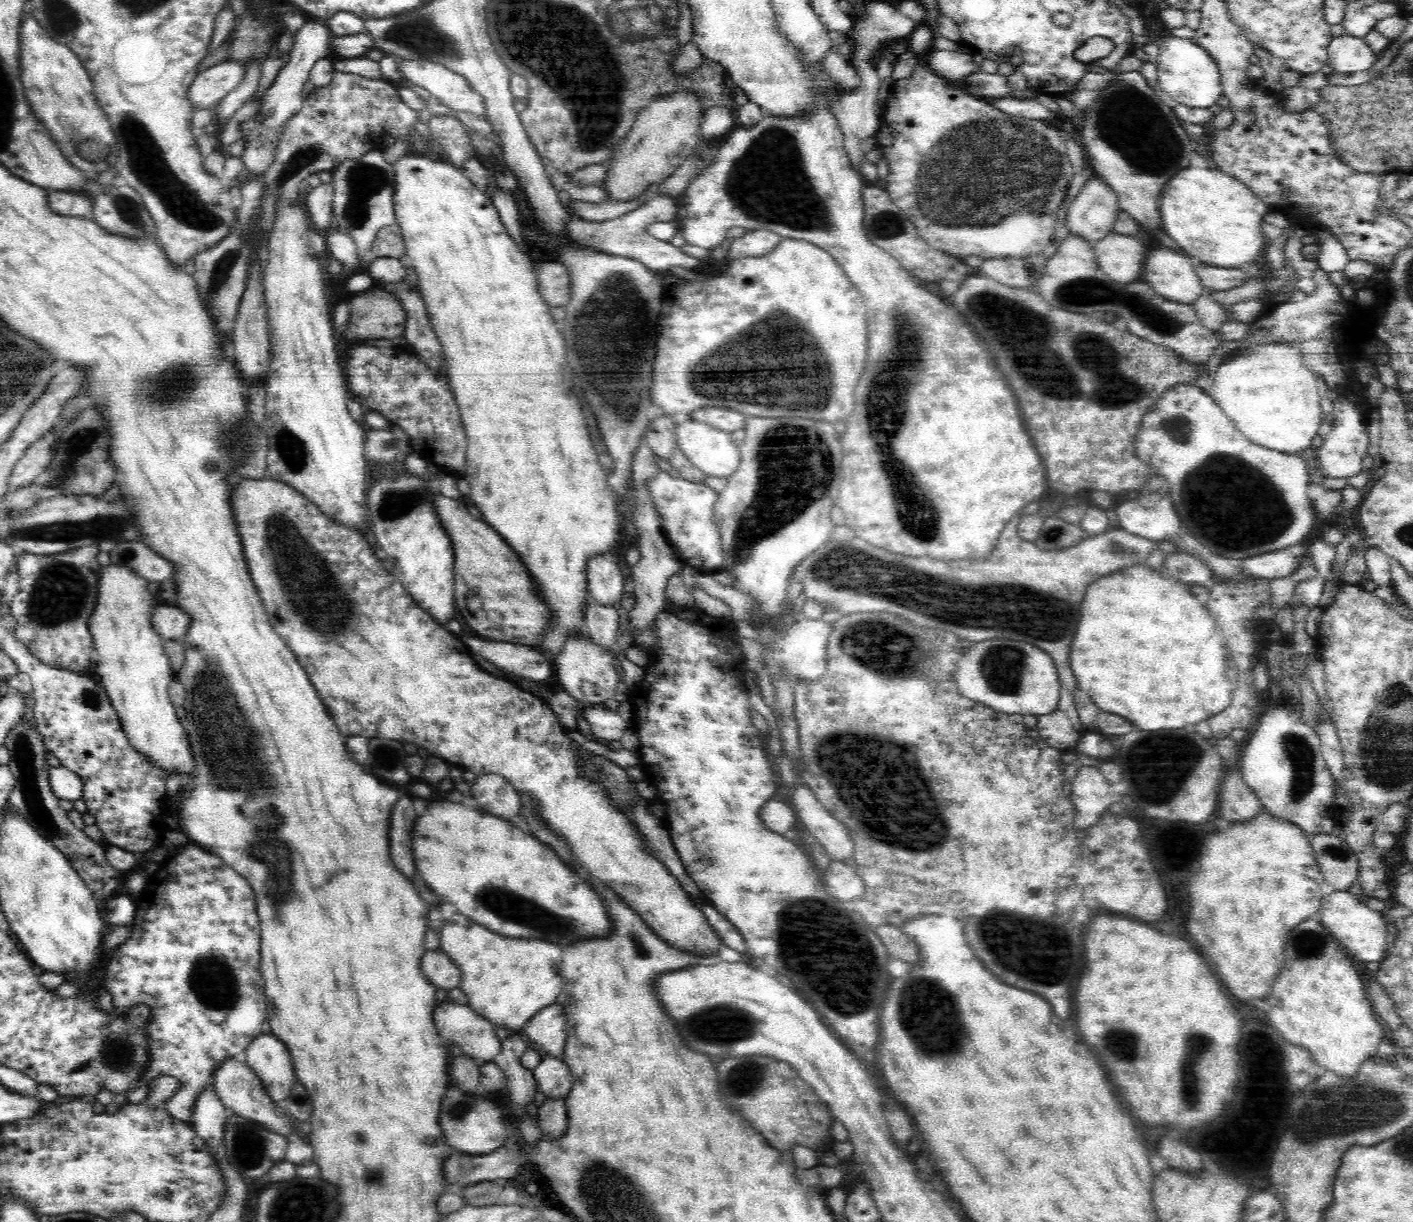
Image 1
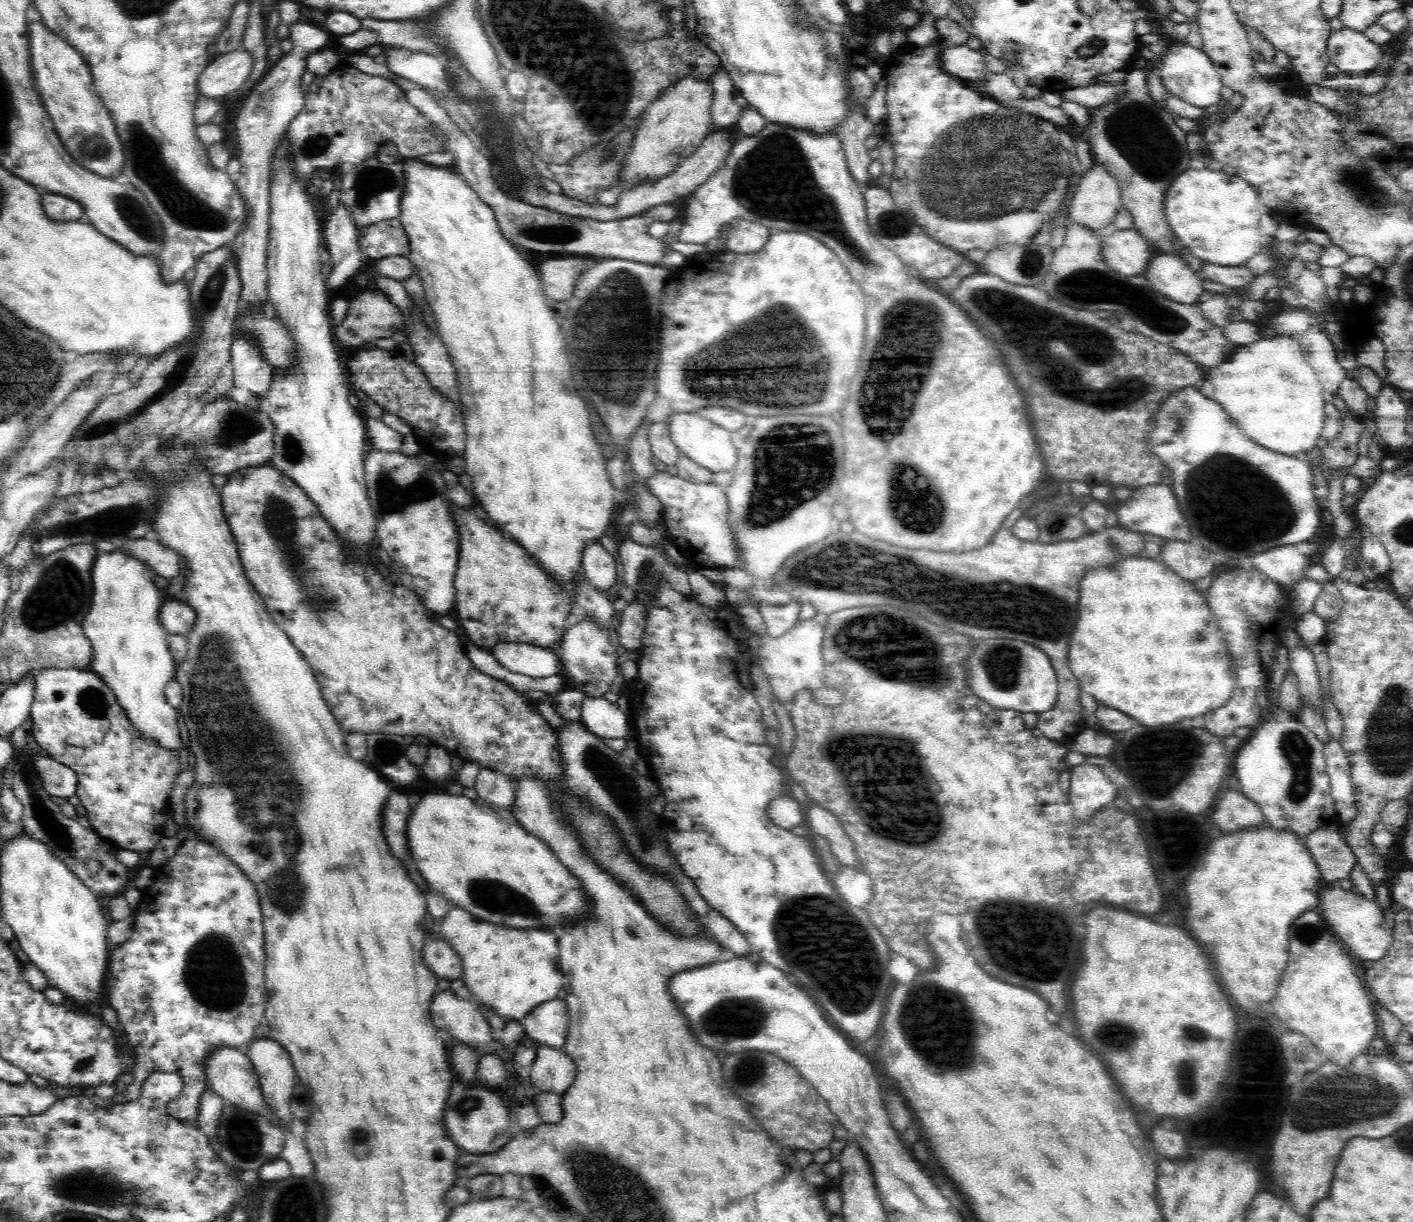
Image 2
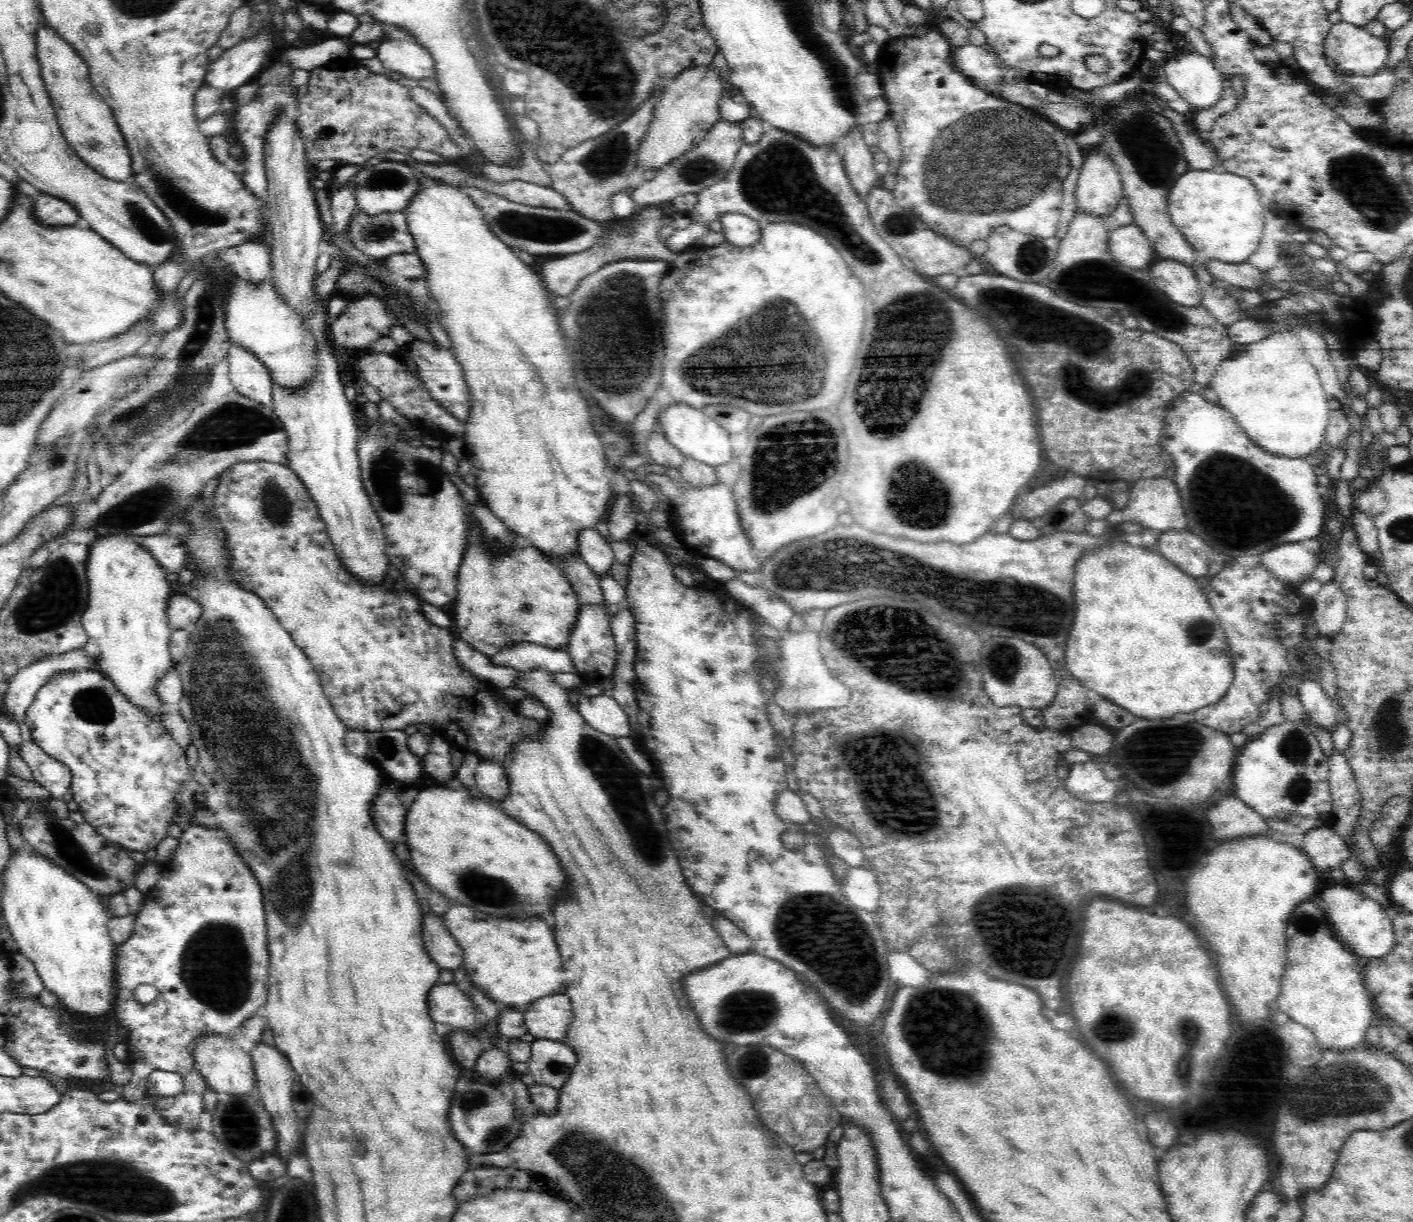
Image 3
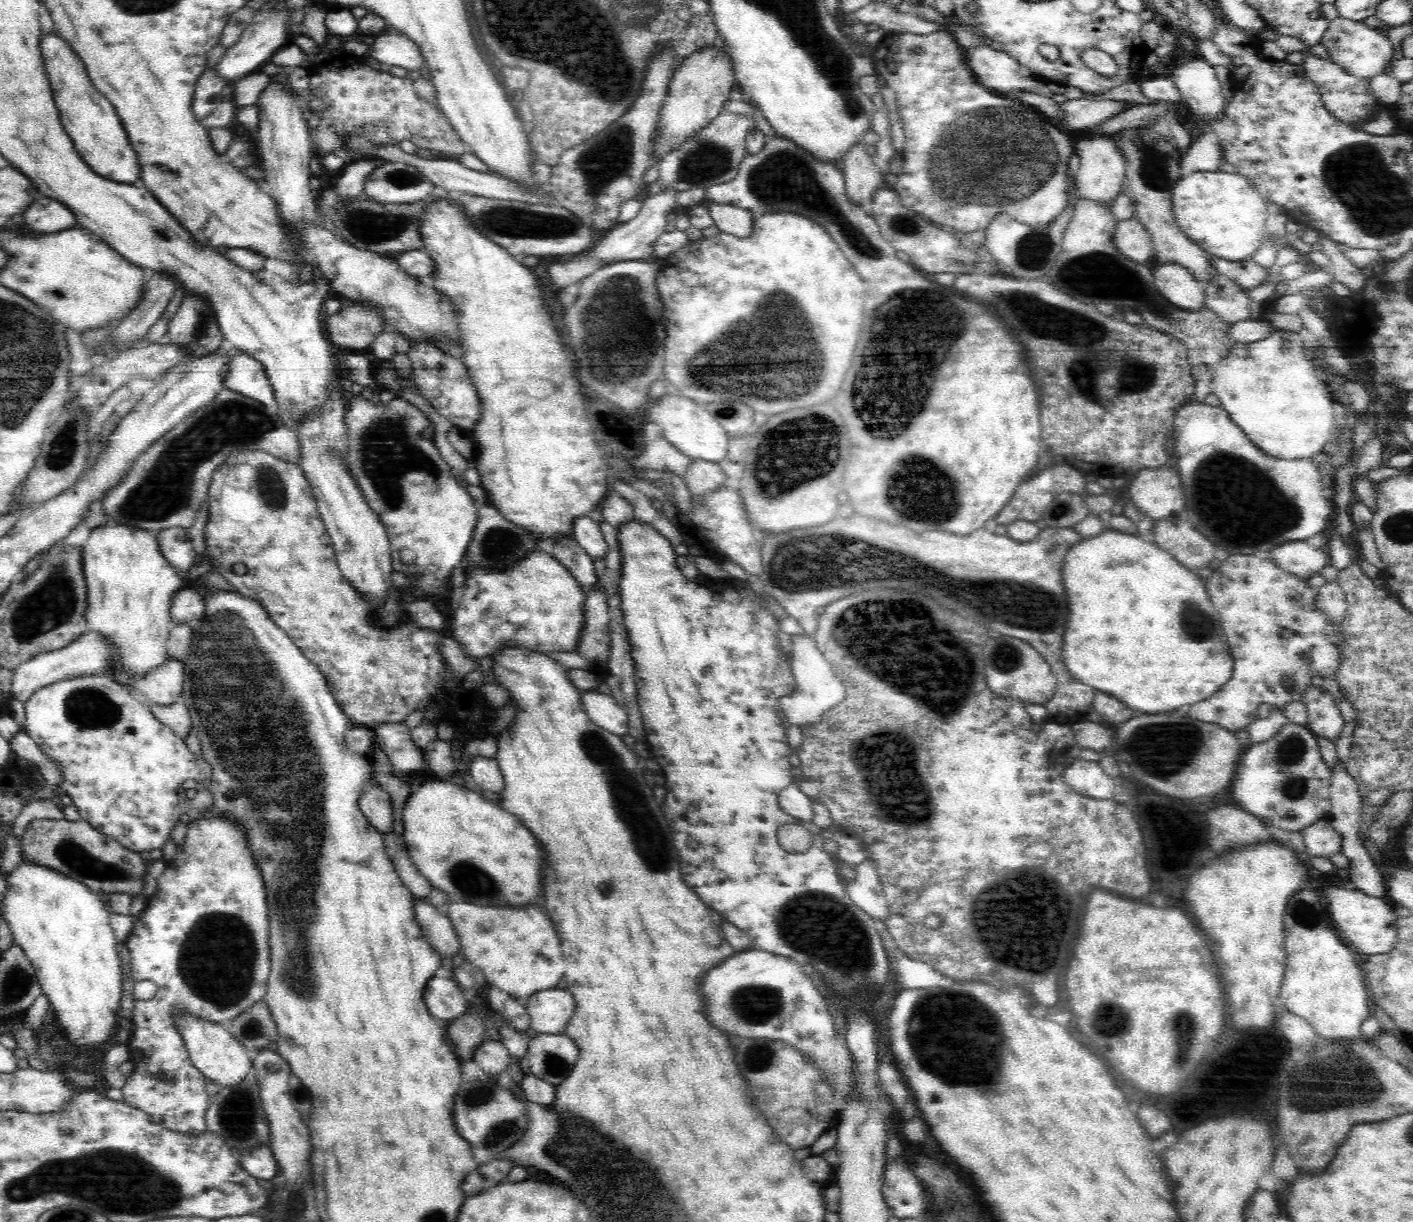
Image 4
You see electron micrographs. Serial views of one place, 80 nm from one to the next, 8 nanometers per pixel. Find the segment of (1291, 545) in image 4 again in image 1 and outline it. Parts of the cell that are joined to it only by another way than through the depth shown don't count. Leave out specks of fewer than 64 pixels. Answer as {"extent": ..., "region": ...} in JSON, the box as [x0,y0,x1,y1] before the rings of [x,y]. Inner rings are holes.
{"extent":[1239,548,1301,580],"region":[[[1284,548],[1278,552],[1268,552],[1268,554],[1262,554],[1262,556],[1252,556],[1252,558],[1244,560],[1239,567],[1248,578],[1270,580],[1293,575],[1301,561],[1300,557],[1292,556]]]}

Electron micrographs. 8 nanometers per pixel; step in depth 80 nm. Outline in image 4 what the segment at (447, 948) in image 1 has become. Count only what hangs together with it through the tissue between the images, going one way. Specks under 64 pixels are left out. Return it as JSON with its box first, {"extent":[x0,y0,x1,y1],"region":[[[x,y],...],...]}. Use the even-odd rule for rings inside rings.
{"extent":[445,901,566,1001],"region":[[[450,901],[445,908],[446,916],[455,928],[457,939],[461,946],[461,953],[470,962],[472,970],[480,970],[485,976],[488,986],[506,992],[508,996],[525,1001],[540,992],[554,988],[566,974],[566,966],[562,958],[561,940],[555,932],[550,916],[540,912],[540,906],[478,906],[469,902]]]}

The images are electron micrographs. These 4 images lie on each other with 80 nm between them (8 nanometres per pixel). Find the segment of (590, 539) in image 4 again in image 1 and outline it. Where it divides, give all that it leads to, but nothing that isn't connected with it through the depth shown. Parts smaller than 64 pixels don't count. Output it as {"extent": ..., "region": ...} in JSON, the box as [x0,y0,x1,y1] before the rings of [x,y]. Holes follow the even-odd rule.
{"extent":[588,554,625,607],"region":[[[604,554],[588,560],[590,599],[600,606],[615,607],[624,596],[625,578],[612,557]]]}

